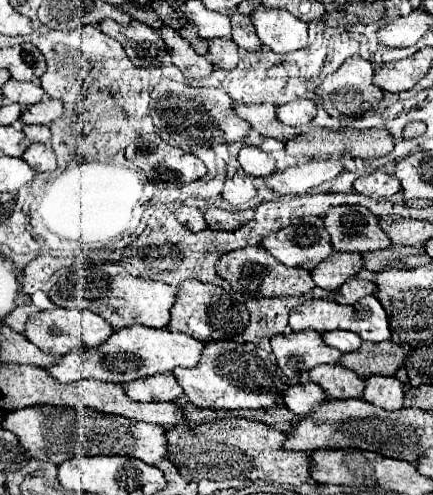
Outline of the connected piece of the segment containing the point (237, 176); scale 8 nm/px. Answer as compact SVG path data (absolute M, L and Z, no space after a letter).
M231 159L227 163L227 181L223 187L223 199L231 207L239 207L251 197L255 197L255 193L257 191L253 187L253 179L245 175L245 171L241 171L241 165L235 159Z

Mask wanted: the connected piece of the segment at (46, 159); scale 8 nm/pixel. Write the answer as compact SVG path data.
M31 143L29 149L23 153L23 159L25 159L37 173L55 171L55 167L57 167L55 153L53 153L53 147L51 147L51 145Z

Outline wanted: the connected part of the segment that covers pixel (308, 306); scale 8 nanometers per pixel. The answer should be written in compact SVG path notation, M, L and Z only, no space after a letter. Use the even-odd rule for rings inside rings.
M365 297L355 305L339 305L329 299L309 299L295 307L289 317L289 327L293 331L303 331L303 329L315 329L315 331L335 331L335 329L347 329L357 333L363 341L385 341L391 337L389 331L389 321L387 313L381 307L381 303L375 297Z

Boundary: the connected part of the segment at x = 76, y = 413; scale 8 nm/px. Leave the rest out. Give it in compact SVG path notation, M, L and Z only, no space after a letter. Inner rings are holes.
M35 405L27 409L17 409L5 415L1 427L19 437L27 455L41 461L51 461L55 465L75 455L125 455L145 461L149 465L157 465L159 461L167 459L169 453L165 429L153 423L125 419L121 415L107 415L87 407Z

